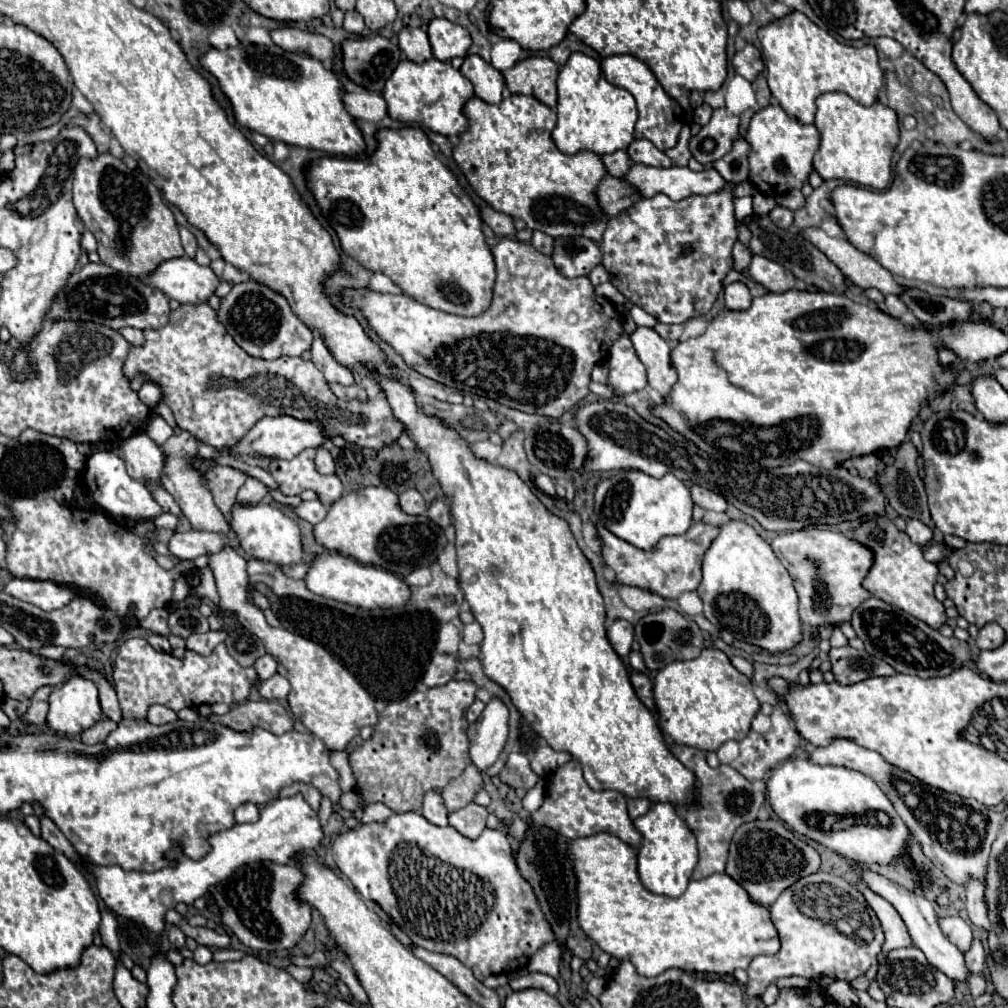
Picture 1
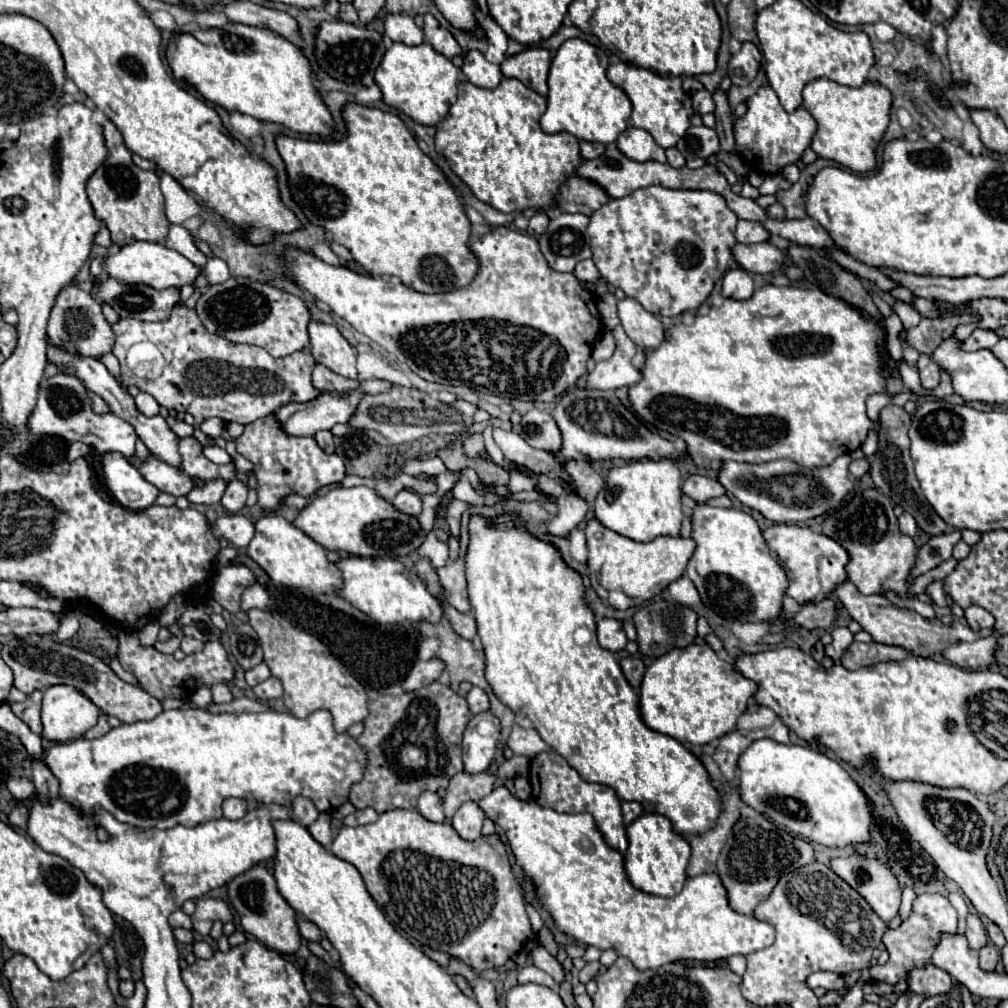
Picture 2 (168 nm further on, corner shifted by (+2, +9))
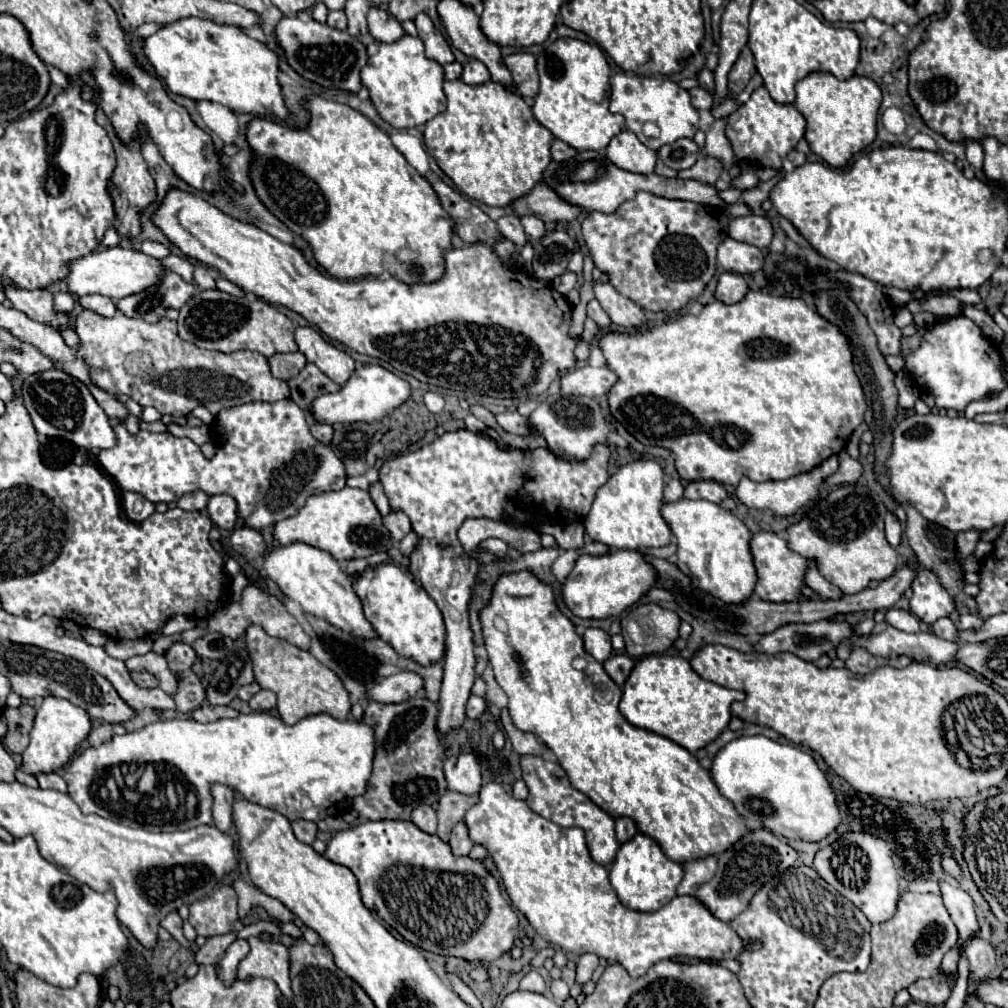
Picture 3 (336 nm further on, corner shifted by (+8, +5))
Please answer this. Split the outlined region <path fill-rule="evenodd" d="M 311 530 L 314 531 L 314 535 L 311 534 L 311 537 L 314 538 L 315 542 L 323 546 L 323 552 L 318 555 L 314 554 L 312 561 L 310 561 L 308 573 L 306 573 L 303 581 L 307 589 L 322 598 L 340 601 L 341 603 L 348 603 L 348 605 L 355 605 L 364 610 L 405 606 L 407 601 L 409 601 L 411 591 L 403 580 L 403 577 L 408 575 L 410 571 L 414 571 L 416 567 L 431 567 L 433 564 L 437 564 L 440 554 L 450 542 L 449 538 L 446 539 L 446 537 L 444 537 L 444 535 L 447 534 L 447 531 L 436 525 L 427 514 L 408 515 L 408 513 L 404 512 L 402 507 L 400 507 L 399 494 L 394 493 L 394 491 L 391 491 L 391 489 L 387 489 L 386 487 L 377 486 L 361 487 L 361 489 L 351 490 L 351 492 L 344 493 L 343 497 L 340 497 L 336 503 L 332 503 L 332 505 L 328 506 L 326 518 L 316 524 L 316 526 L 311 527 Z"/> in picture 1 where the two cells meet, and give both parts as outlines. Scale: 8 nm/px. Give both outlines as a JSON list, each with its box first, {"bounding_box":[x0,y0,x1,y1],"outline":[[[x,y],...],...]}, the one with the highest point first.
[{"bounding_box":[311,486,450,578],"outline":[[[377,486],[344,493],[336,503],[328,506],[326,518],[311,530],[314,531],[311,537],[323,549],[337,551],[364,565],[381,567],[399,578],[416,567],[437,564],[440,554],[450,542],[444,537],[447,531],[436,525],[427,514],[408,515],[400,507],[399,494]]]},{"bounding_box":[303,549,411,610],"outline":[[[325,549],[318,555],[314,554],[303,582],[317,596],[355,605],[364,610],[405,606],[411,594],[403,578],[381,567],[364,565],[337,551]]]}]

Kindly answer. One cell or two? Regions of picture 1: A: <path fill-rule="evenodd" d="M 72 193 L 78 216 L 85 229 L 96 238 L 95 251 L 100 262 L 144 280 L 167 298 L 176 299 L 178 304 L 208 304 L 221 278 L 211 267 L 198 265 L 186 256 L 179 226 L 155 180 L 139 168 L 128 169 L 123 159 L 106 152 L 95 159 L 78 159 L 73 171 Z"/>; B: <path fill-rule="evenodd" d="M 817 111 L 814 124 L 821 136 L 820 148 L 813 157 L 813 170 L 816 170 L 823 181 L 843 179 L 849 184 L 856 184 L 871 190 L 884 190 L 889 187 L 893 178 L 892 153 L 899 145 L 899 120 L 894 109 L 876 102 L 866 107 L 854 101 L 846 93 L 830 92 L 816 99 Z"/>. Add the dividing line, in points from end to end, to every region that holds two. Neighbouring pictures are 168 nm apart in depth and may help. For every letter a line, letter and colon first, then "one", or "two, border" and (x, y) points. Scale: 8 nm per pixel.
A: two, border (185, 256), (164, 260), (143, 279)
B: one

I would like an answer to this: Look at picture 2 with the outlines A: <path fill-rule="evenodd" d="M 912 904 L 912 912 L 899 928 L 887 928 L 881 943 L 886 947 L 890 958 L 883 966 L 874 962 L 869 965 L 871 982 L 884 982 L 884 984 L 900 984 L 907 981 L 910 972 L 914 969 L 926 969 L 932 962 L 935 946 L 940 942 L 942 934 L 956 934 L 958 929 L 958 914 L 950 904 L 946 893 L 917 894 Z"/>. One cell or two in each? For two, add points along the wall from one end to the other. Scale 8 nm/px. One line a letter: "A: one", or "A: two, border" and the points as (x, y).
A: one

